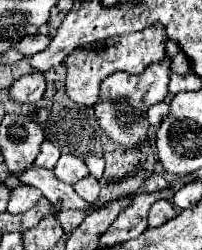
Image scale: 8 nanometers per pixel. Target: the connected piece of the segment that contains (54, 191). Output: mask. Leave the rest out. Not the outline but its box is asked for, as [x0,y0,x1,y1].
[17,167,95,211]

